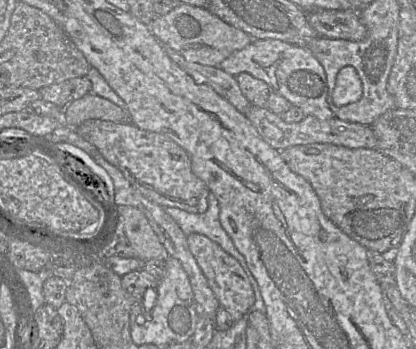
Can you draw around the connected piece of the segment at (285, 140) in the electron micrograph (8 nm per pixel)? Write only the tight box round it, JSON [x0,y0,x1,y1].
[245,106,377,151]

